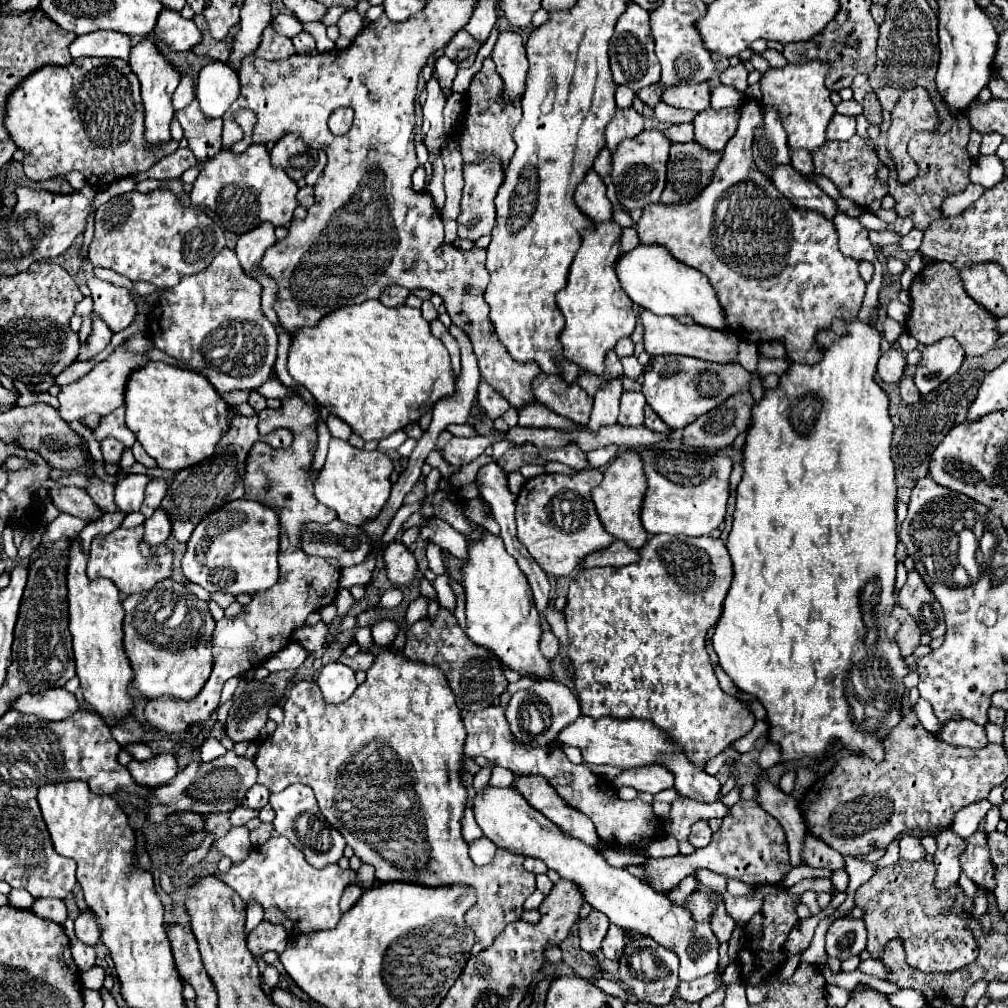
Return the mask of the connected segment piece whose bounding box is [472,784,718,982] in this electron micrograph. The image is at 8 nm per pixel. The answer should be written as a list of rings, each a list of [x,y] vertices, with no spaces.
[[[488,784],[482,794],[476,794],[472,810],[484,836],[490,838],[498,848],[520,856],[540,858],[550,870],[556,870],[562,880],[576,884],[584,900],[606,914],[612,924],[620,926],[622,930],[632,928],[642,932],[654,938],[660,946],[676,952],[680,958],[680,980],[690,982],[716,972],[718,940],[710,930],[710,922],[694,922],[692,914],[682,906],[670,904],[666,894],[652,890],[646,882],[634,878],[628,870],[610,866],[602,852],[594,846],[566,836],[544,814],[528,806],[516,788],[496,788]]]

